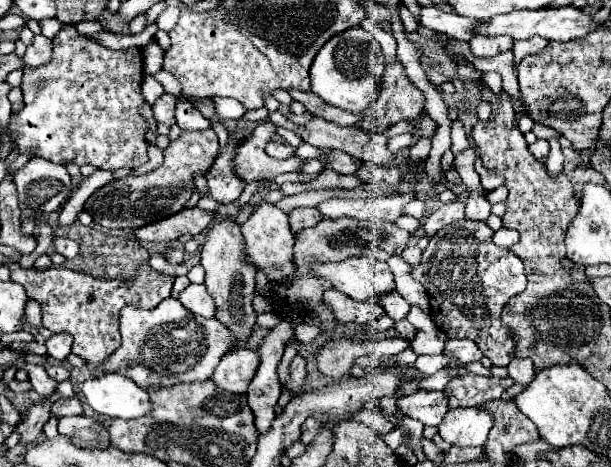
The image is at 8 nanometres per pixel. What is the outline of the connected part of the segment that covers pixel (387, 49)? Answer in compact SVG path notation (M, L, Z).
M365 17L359 24L361 28L364 28L367 32L371 32L376 41L380 44L382 49L382 54L386 63L392 62L392 60L398 60L397 57L397 43L392 34L389 34L381 30L376 24L374 24L370 19Z

